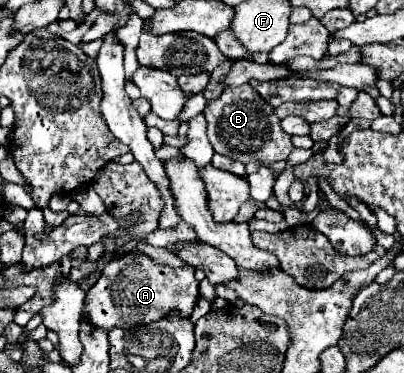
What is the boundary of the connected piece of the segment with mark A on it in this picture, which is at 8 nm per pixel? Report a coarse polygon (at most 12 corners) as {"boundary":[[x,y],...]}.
{"boundary":[[129,252],[105,264],[83,310],[111,330],[191,316],[193,266]]}

